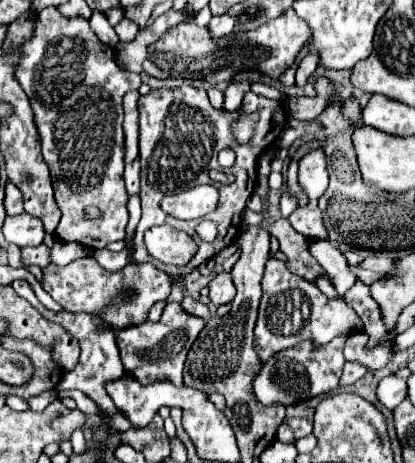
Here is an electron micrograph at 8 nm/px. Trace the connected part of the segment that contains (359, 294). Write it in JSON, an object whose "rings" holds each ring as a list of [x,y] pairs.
{"rings":[[[355,282],[347,292],[345,292],[345,302],[357,312],[357,316],[365,324],[365,332],[369,336],[369,348],[377,346],[379,338],[387,334],[387,328],[383,324],[383,316],[379,312],[379,304],[371,298],[369,286],[363,282]]]}

